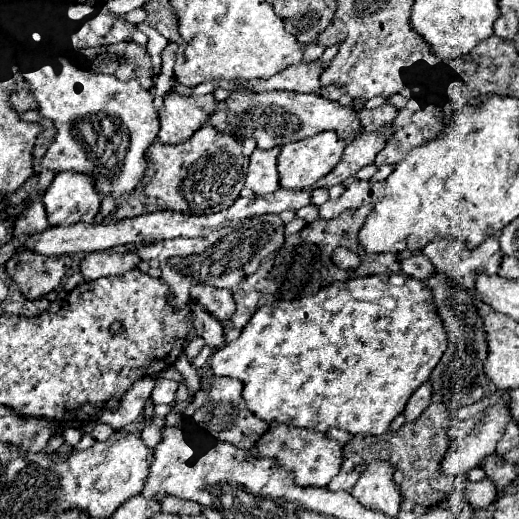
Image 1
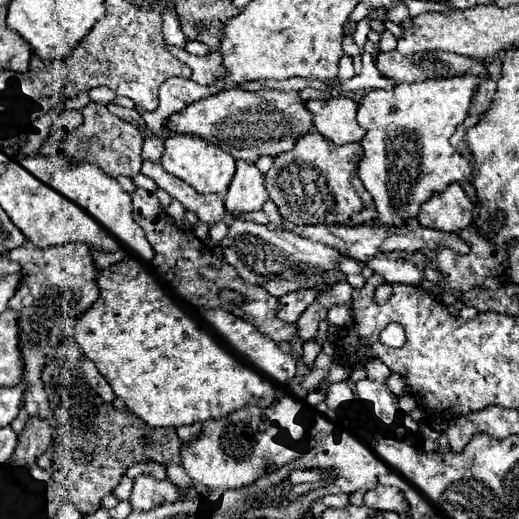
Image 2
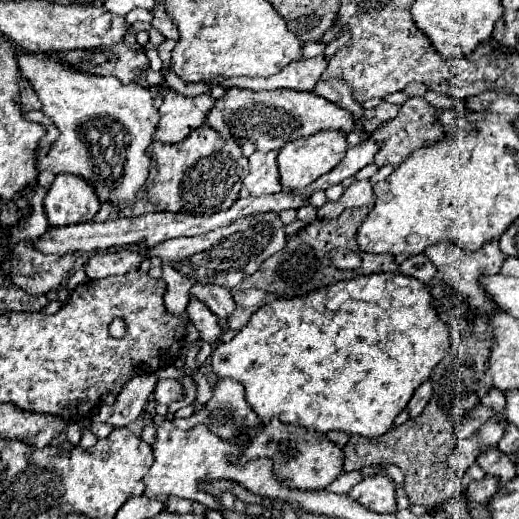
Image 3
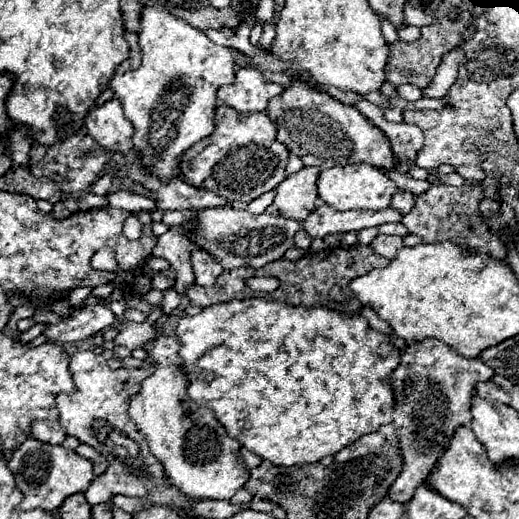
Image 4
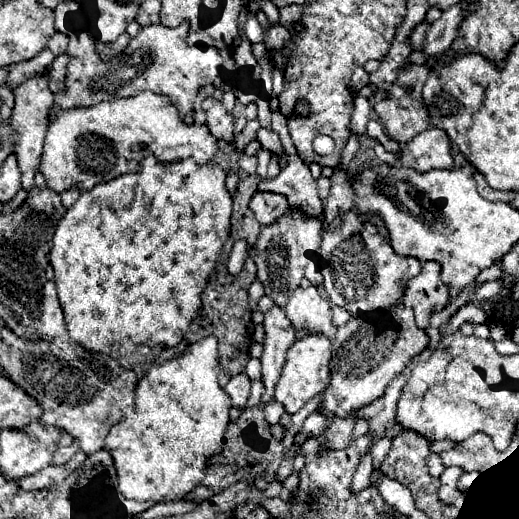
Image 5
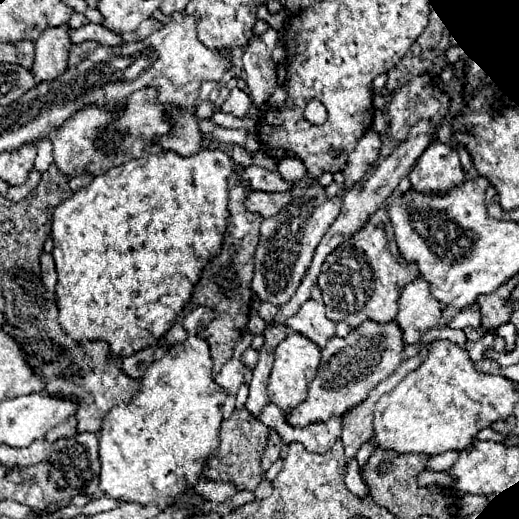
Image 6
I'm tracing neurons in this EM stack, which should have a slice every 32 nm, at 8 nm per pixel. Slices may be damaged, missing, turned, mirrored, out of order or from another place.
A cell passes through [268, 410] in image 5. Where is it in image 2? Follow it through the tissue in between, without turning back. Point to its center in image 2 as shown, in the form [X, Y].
[296, 31]

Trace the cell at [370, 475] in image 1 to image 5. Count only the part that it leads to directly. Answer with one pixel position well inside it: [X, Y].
[2, 184]

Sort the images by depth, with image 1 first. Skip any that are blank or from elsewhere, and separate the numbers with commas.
1, 3, 6, 2, 4, 5

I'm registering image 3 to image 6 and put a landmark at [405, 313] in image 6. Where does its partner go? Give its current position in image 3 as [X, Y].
[190, 121]

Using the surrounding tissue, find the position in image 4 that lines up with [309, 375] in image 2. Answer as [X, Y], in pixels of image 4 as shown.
[160, 328]

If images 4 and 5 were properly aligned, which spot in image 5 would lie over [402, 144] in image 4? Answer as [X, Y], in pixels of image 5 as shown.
[333, 427]

